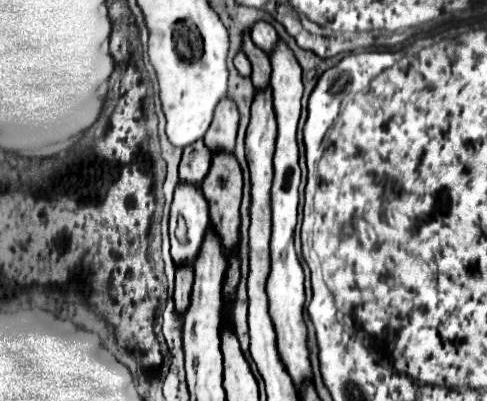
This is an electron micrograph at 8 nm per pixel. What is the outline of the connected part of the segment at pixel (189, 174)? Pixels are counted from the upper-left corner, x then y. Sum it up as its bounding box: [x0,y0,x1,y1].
[180,141,212,187]

